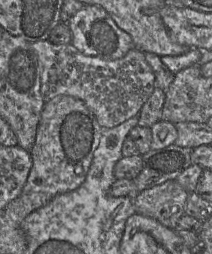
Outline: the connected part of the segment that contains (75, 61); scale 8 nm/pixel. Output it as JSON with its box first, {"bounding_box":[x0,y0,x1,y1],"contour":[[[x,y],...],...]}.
{"bounding_box":[32,40,156,130],"contour":[[[43,40],[32,43],[32,46],[42,64],[41,94],[45,102],[60,95],[78,98],[85,103],[104,130],[114,128],[128,119],[138,116],[156,87],[155,74],[145,59],[145,53],[136,48],[131,49],[121,59],[109,61],[84,55],[71,43],[53,44],[49,40]]]}

